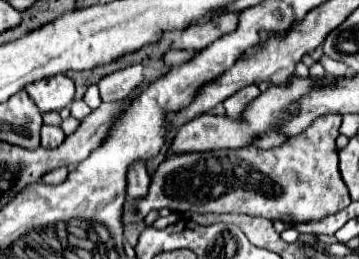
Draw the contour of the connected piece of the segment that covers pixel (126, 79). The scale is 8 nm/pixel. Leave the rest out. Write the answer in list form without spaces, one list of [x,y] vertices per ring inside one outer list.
[[[131,65],[119,69],[99,81],[99,91],[103,101],[121,101],[125,99],[137,85],[143,83],[143,65]]]

